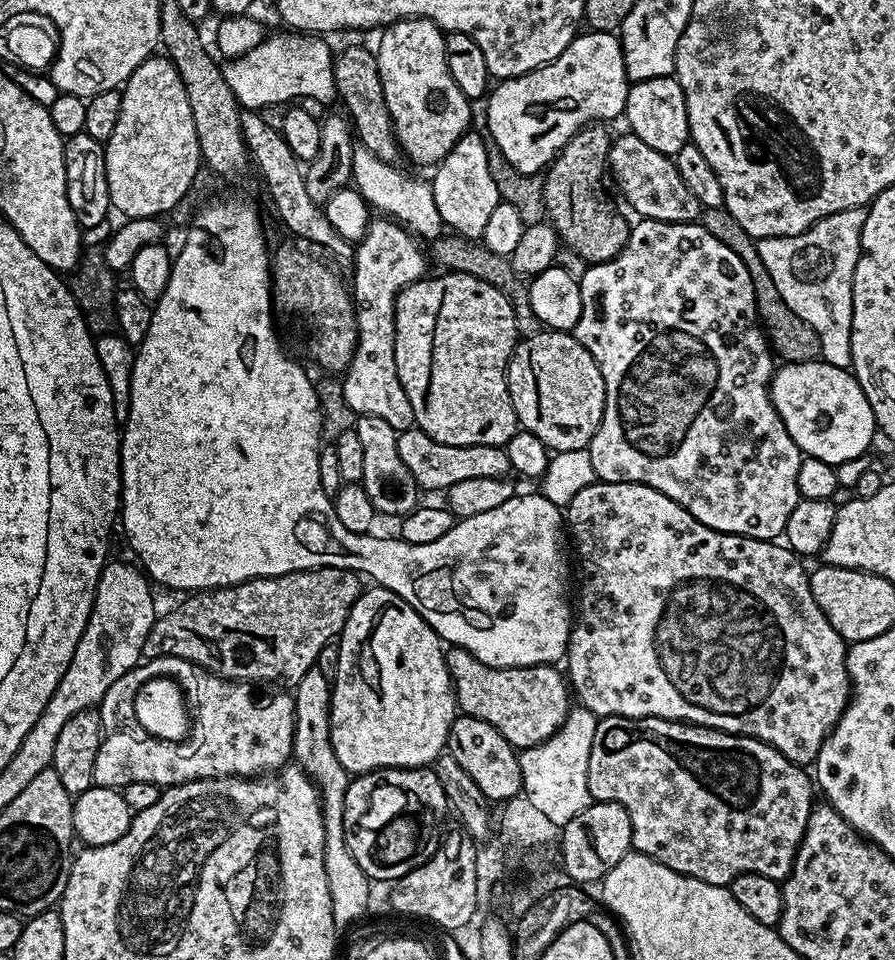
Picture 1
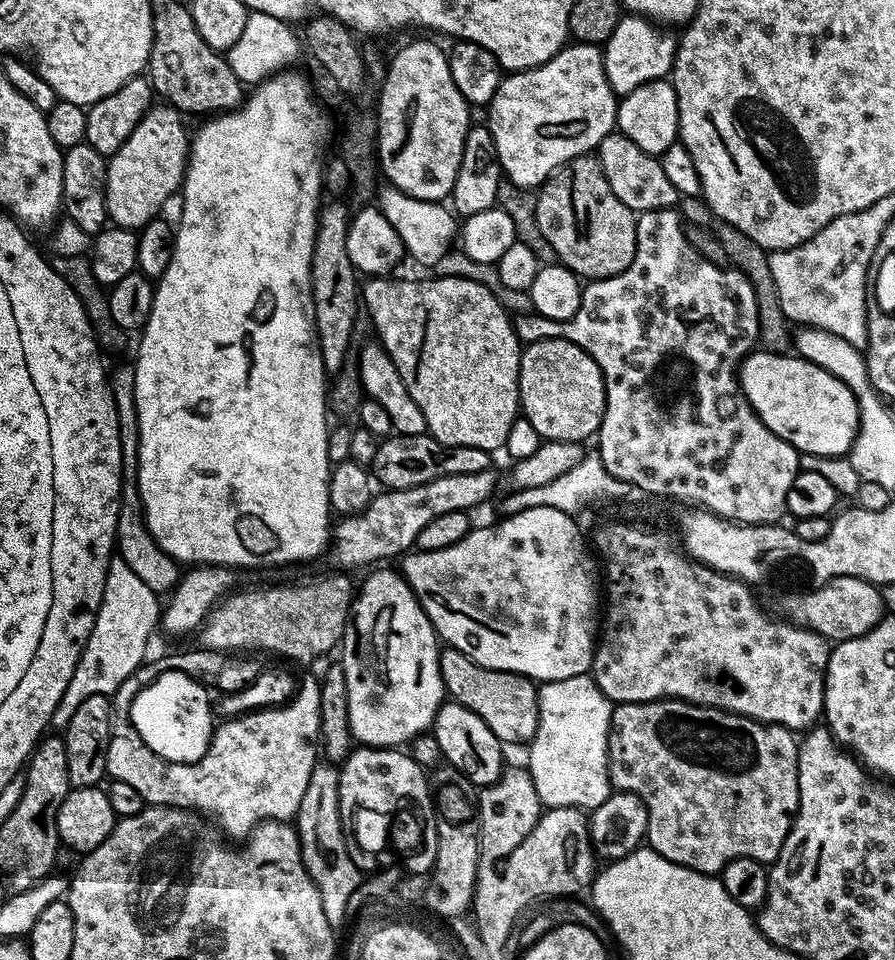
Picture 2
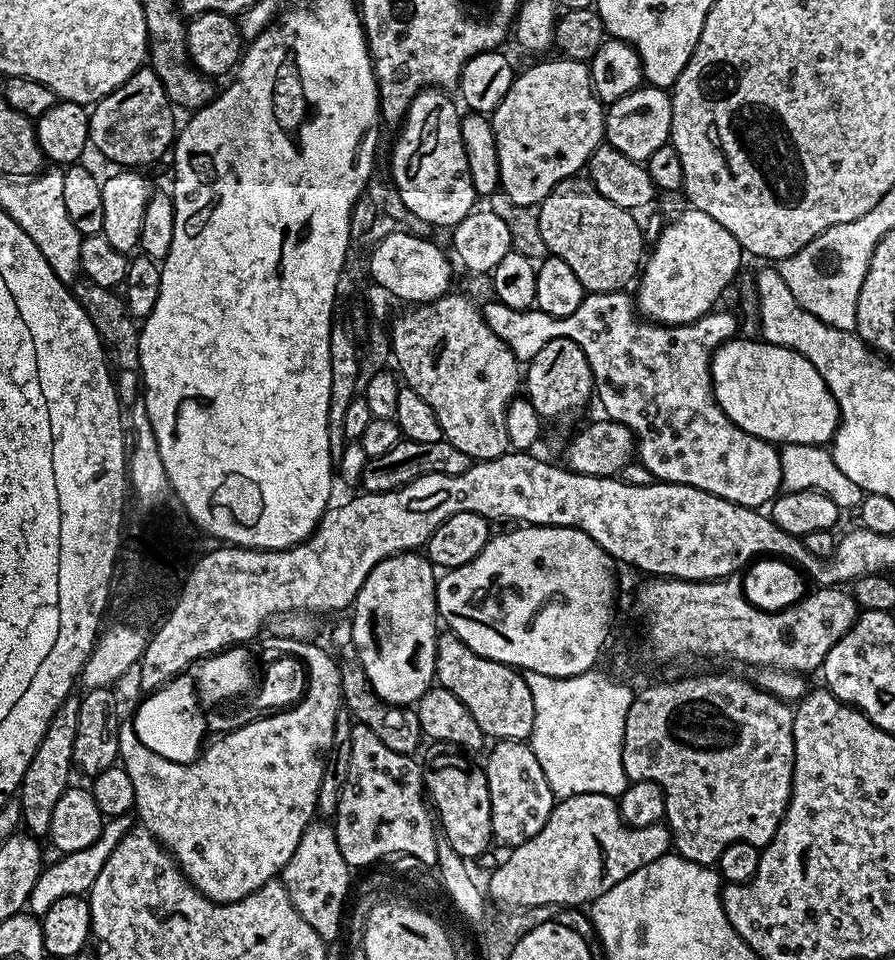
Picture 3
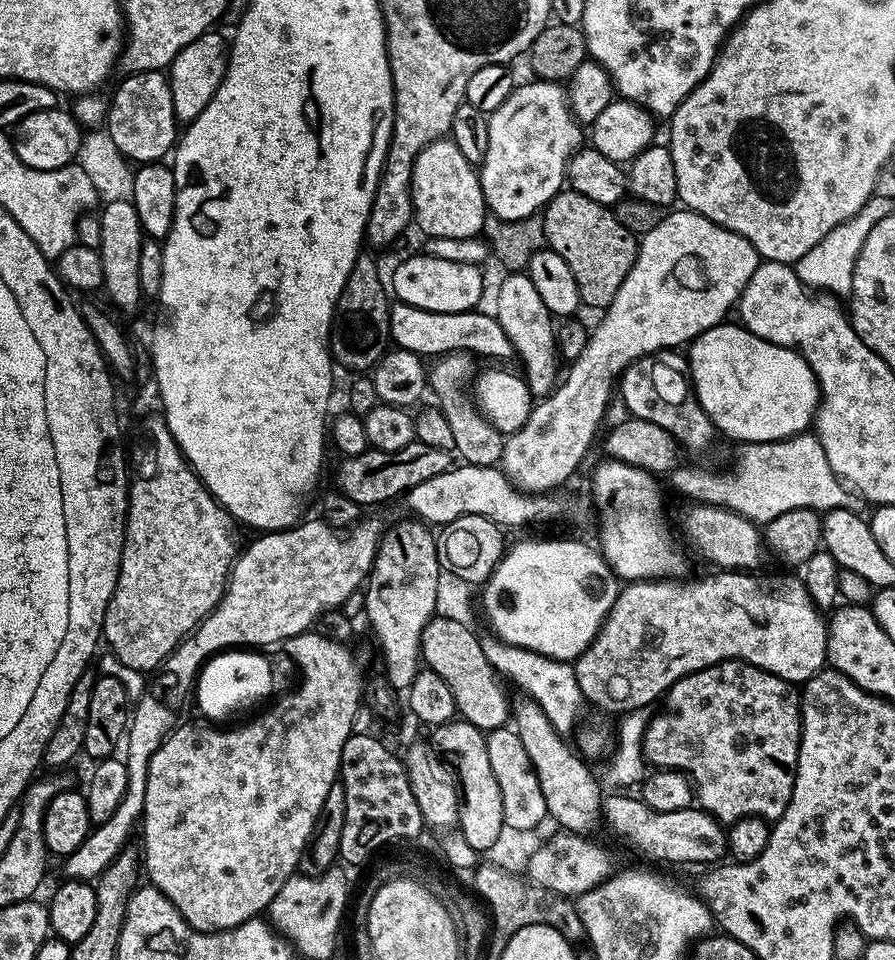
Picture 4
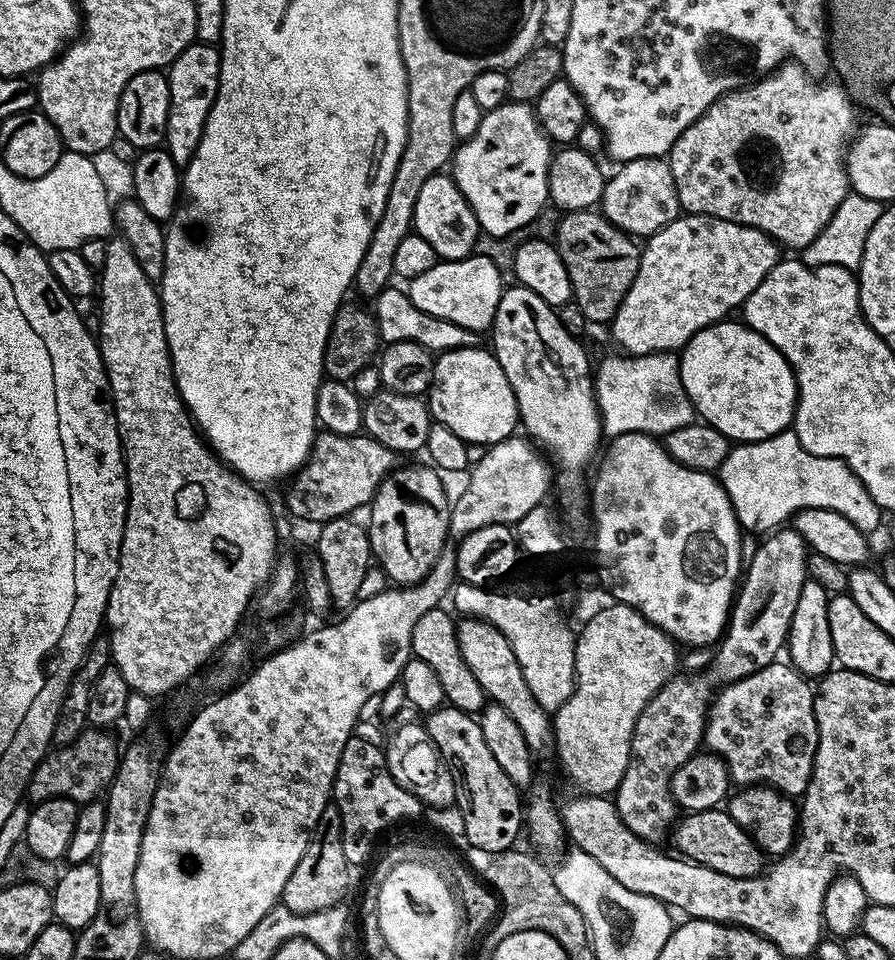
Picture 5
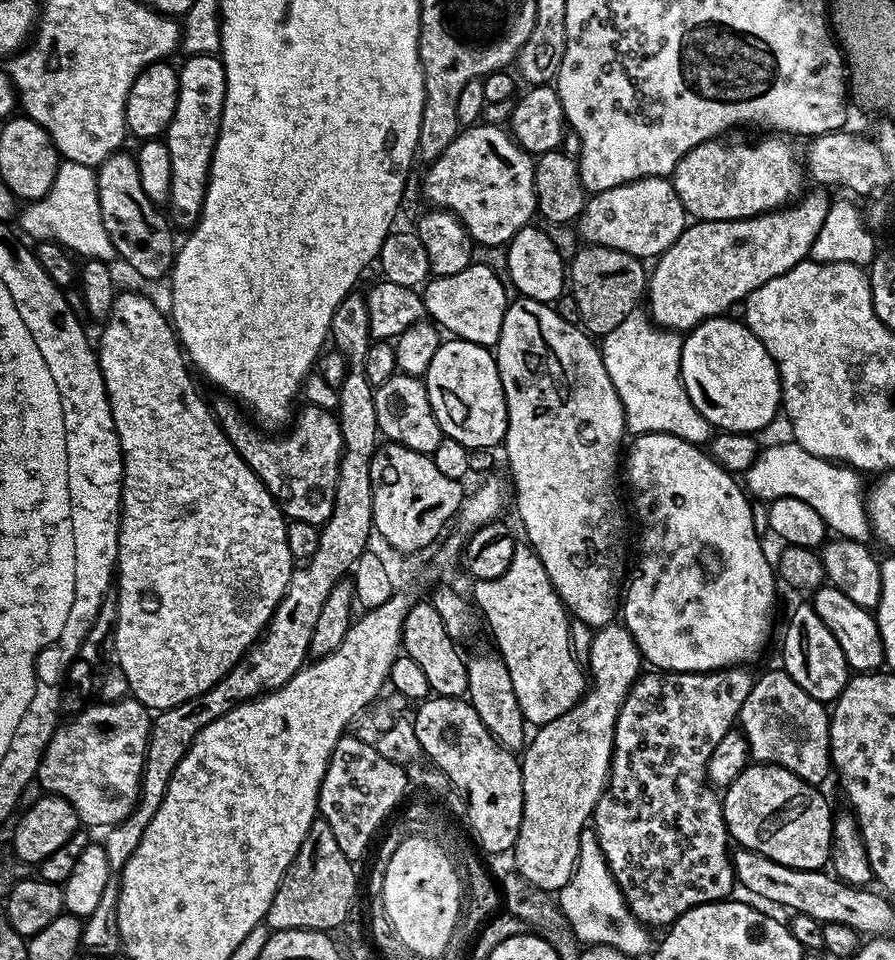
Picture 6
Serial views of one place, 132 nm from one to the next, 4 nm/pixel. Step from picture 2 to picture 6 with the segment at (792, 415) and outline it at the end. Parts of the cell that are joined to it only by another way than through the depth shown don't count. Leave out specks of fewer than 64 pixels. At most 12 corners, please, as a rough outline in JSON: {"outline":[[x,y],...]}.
{"outline":[[739,319],[683,337],[680,381],[713,429],[760,434],[780,375]]}

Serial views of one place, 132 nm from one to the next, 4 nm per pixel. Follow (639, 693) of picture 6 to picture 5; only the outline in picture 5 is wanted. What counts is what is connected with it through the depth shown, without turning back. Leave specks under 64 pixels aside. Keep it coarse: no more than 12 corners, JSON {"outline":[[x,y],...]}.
{"outline":[[792,526],[747,561],[728,627],[697,676],[638,714],[614,793],[660,842],[674,770],[701,751],[717,689],[785,651],[810,549]]}

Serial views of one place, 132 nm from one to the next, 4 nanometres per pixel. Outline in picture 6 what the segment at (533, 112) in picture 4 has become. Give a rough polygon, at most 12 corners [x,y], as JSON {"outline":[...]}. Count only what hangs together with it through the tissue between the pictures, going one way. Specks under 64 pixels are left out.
{"outline":[[465,127],[424,196],[477,244],[536,212],[534,160],[507,127]]}

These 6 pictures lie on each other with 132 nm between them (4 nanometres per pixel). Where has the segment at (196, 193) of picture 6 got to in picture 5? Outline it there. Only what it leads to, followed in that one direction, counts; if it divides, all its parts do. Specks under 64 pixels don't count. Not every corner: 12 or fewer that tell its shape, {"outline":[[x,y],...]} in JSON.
{"outline":[[194,42],[168,65],[164,144],[176,165],[198,150],[220,88],[220,53]]}

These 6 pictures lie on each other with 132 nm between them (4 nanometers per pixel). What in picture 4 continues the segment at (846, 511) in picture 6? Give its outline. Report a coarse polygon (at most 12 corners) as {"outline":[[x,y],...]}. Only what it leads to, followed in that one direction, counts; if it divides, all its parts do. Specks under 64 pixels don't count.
{"outline":[[815,434],[737,448],[667,487],[757,526],[786,510],[865,511]]}

